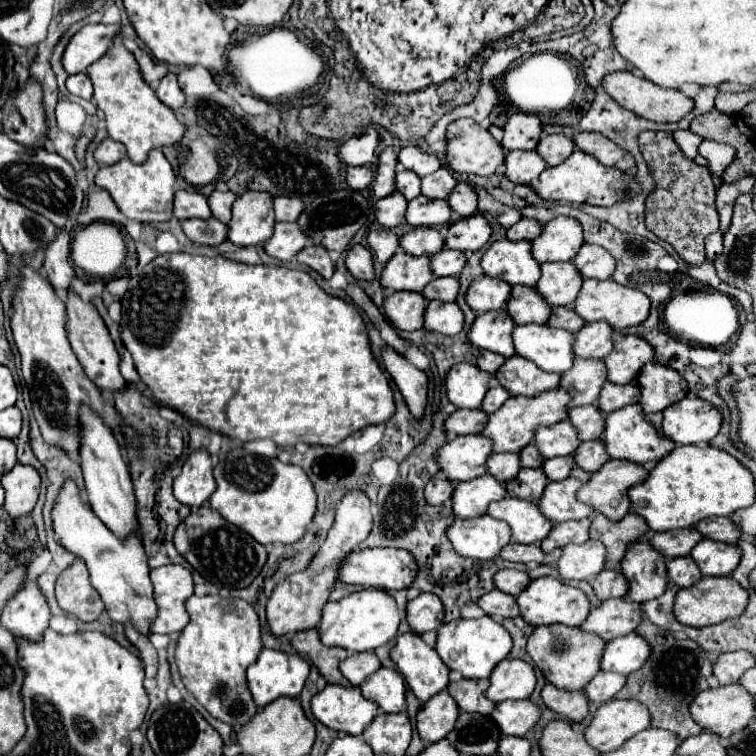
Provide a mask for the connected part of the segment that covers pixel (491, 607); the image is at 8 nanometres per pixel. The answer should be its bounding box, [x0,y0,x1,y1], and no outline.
[476,590,520,618]

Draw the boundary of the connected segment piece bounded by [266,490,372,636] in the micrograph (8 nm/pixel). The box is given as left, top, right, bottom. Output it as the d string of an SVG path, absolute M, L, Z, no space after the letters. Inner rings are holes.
M350 490L344 494L344 498L336 506L336 520L332 530L328 532L328 538L316 558L310 562L308 570L296 572L288 576L284 582L280 582L268 604L266 604L266 618L268 618L268 628L274 636L292 636L302 630L316 628L322 608L328 602L328 592L338 580L338 566L340 562L360 544L366 540L366 536L372 530L372 512L370 512L370 500L362 490Z

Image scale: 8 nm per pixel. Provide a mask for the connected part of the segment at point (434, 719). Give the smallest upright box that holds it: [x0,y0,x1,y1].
[416,690,458,744]

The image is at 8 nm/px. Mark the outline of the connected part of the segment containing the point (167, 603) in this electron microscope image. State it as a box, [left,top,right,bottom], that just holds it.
[150,566,194,632]

